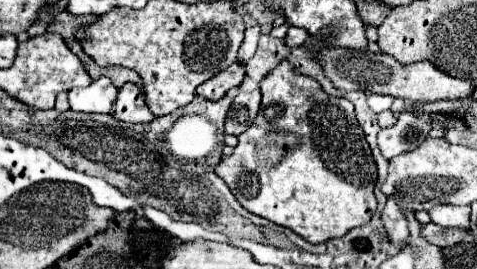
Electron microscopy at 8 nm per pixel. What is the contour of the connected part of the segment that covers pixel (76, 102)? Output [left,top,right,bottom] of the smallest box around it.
[70,77,118,113]

